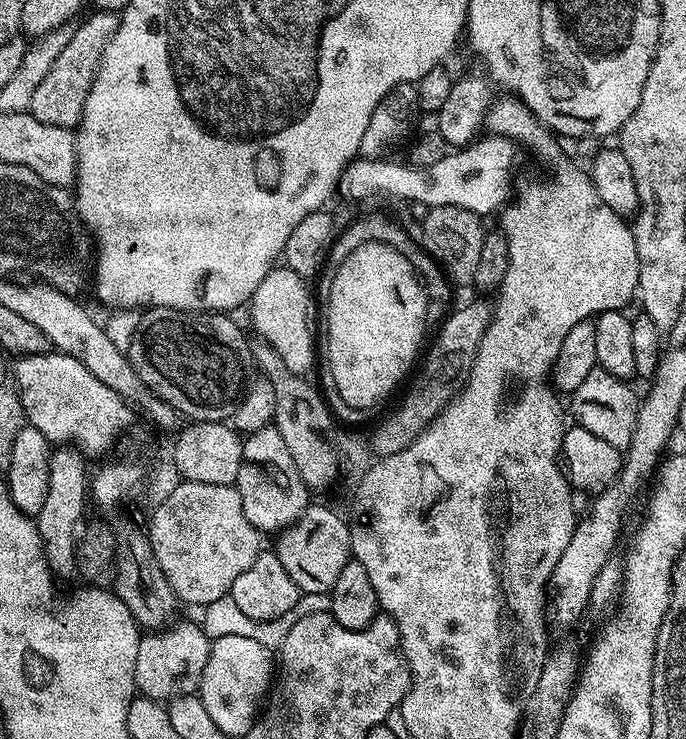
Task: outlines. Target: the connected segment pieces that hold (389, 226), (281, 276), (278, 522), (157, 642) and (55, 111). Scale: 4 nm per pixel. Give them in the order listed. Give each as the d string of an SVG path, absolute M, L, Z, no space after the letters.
M364 216L361 220L354 221L349 228L341 227L336 239L332 241L331 250L328 251L327 267L332 270L340 268L342 262L346 262L350 258L350 254L354 254L358 250L358 246L366 246L367 244L390 246L410 262L413 273L420 279L421 289L426 294L427 327L432 327L432 330L438 329L450 312L448 303L452 300L453 285L445 276L444 271L441 270L439 262L420 245L419 239L412 237L411 240L407 230L399 228L394 221L387 220L384 216Z
M277 266L258 282L258 290L254 290L250 301L252 324L260 334L259 339L278 350L290 370L301 374L308 374L316 360L316 304L308 284L309 281L294 274L294 270Z
M276 427L247 433L243 445L244 460L234 485L242 494L242 510L246 510L246 518L257 532L280 534L304 515L310 503L310 489L298 474L298 466L294 466L294 458L290 458L290 450L286 450L286 442Z
M175 623L168 629L141 635L138 662L134 662L134 678L139 695L167 702L180 696L193 695L202 682L202 670L210 658L212 640L199 623Z
M96 10L93 12L93 16L88 16L81 24L75 25L74 38L66 42L54 66L50 66L50 71L46 73L46 78L42 78L38 90L34 90L34 98L30 98L28 111L34 118L38 118L38 122L75 129L84 116L84 107L87 104L98 66L102 62L102 54L120 25L119 15L115 11Z

